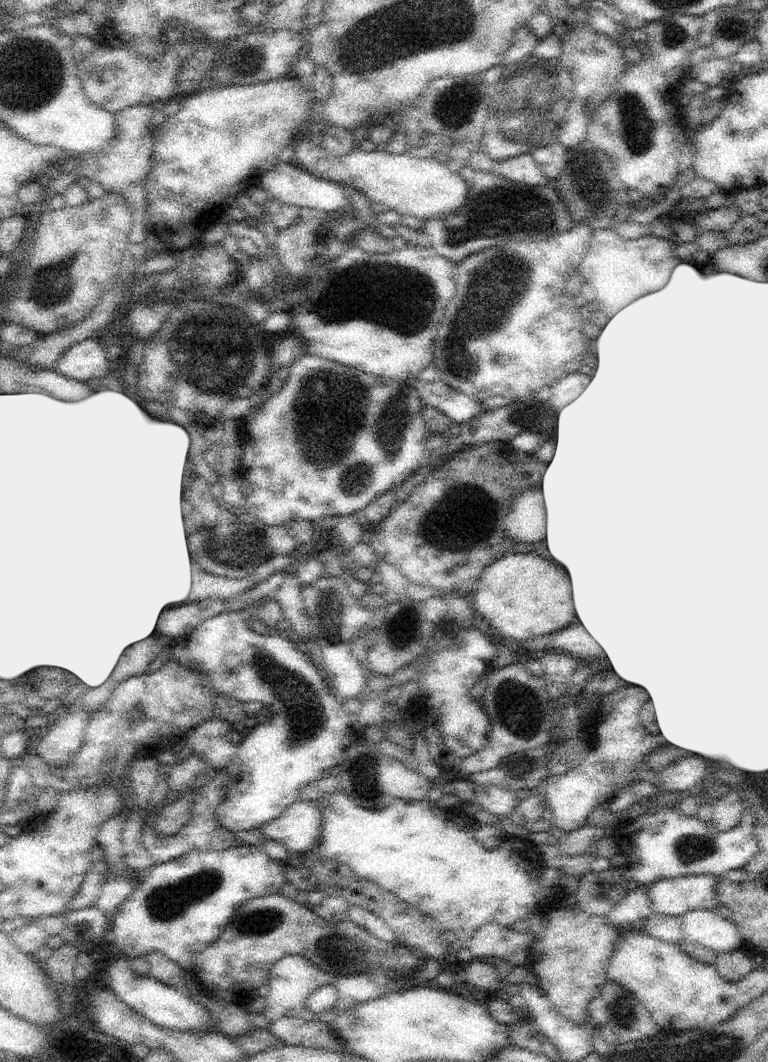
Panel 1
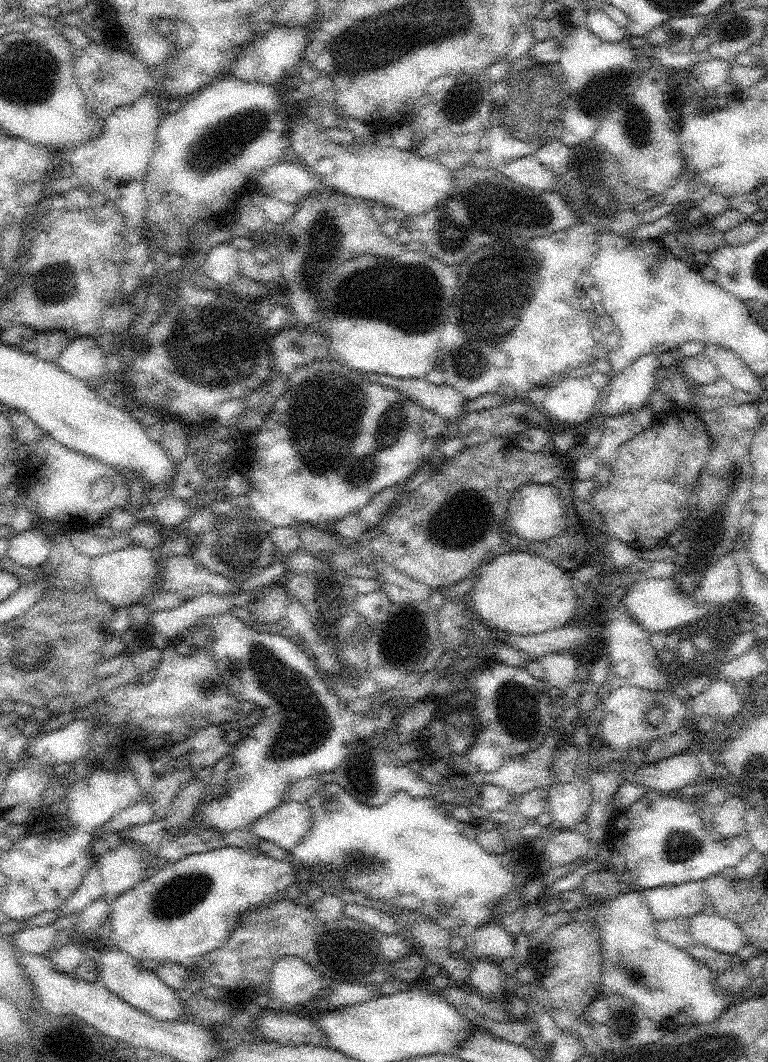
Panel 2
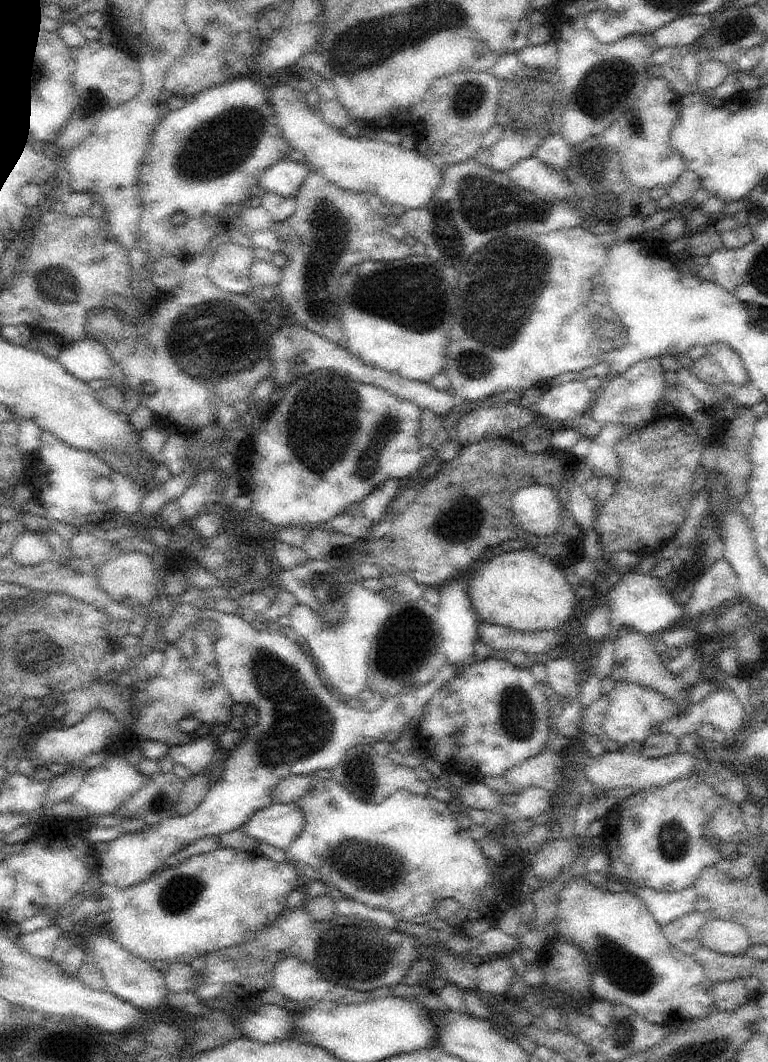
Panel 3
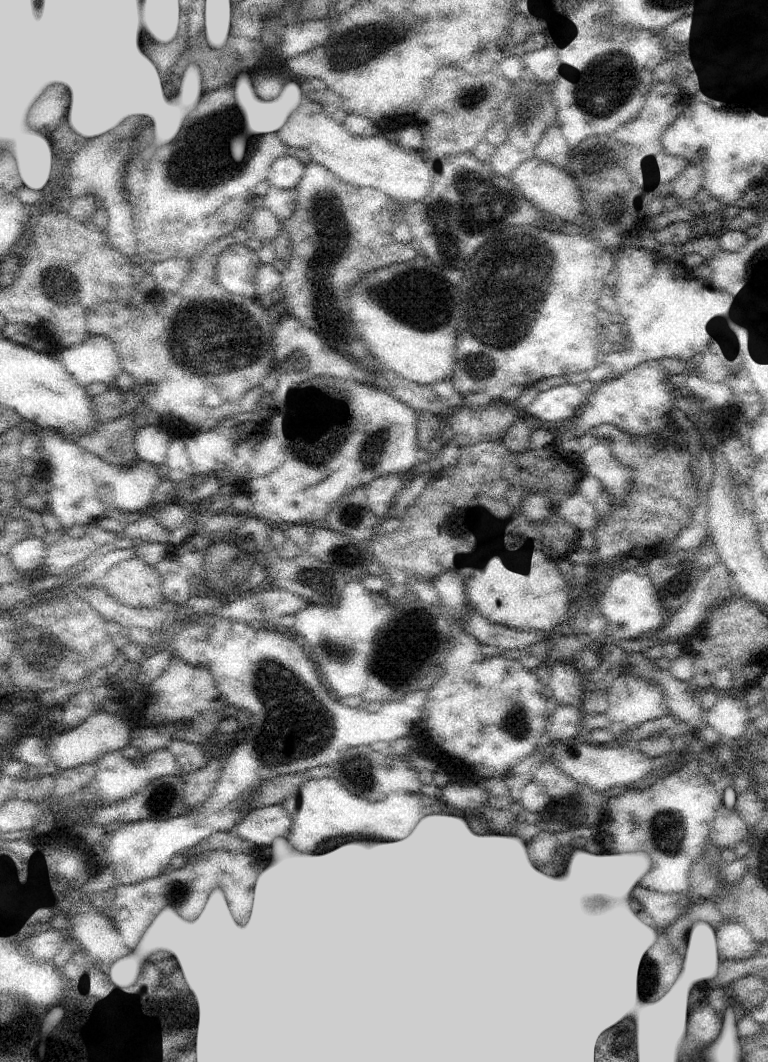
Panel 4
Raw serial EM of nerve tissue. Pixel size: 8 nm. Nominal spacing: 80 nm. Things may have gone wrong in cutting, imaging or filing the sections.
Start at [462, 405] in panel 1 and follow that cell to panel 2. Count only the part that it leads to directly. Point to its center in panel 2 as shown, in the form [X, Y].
[445, 400]

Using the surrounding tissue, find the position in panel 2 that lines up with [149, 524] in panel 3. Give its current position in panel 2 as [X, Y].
[149, 524]

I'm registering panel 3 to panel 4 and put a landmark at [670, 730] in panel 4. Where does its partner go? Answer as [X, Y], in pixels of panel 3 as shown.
[670, 730]

